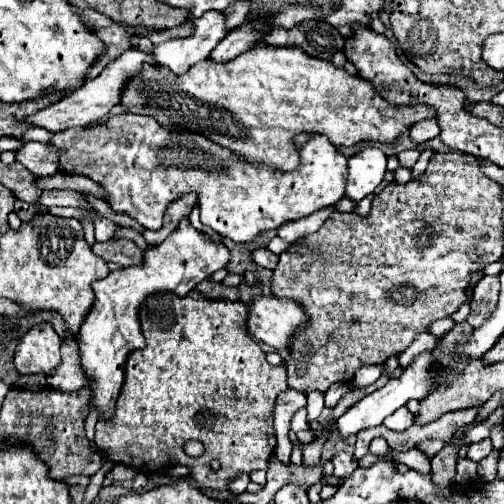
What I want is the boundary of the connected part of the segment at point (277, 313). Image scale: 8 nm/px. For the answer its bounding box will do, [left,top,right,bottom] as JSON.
[247,297,305,349]

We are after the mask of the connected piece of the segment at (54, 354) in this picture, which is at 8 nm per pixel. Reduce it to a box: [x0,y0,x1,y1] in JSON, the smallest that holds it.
[15,323,61,375]

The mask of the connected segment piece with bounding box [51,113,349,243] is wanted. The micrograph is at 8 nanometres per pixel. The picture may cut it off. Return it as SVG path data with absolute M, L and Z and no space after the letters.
M123 113L111 115L105 123L87 125L85 129L67 129L65 133L57 133L51 143L63 149L59 169L63 173L77 173L93 179L103 185L109 193L109 201L113 211L129 213L137 219L145 229L159 229L163 221L163 213L175 197L181 193L195 191L199 195L201 207L201 223L211 227L221 237L229 237L233 241L251 241L257 233L265 229L277 229L283 221L293 221L307 217L323 207L335 205L345 197L345 179L347 179L347 157L333 145L325 135L301 135L295 139L299 151L299 167L281 173L269 167L257 167L247 161L237 159L233 165L225 169L207 169L201 165L201 135L195 135L185 129L165 129L153 117Z

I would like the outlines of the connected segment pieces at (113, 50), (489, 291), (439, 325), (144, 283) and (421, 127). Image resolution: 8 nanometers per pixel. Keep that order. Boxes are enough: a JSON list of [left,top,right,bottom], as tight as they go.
[[87,25,135,77],[467,275,499,329],[429,319,455,337],[77,217,229,417],[411,119,439,143]]

